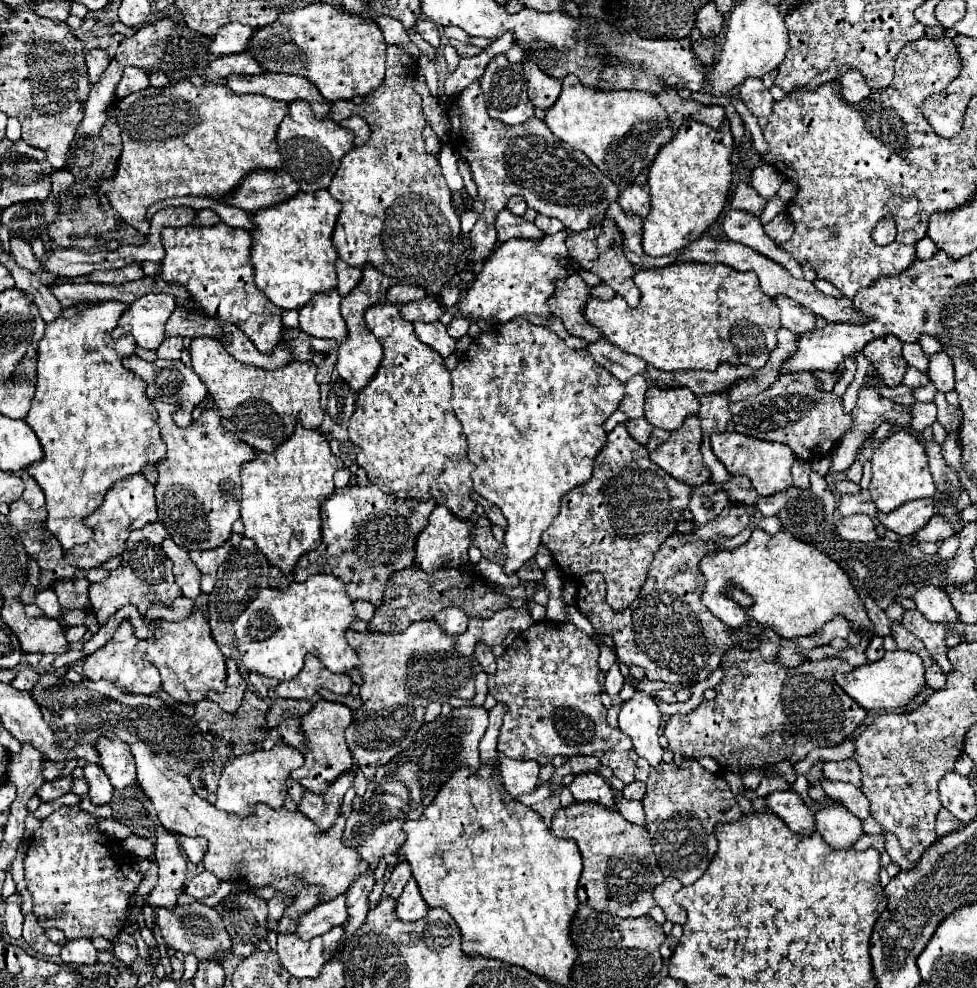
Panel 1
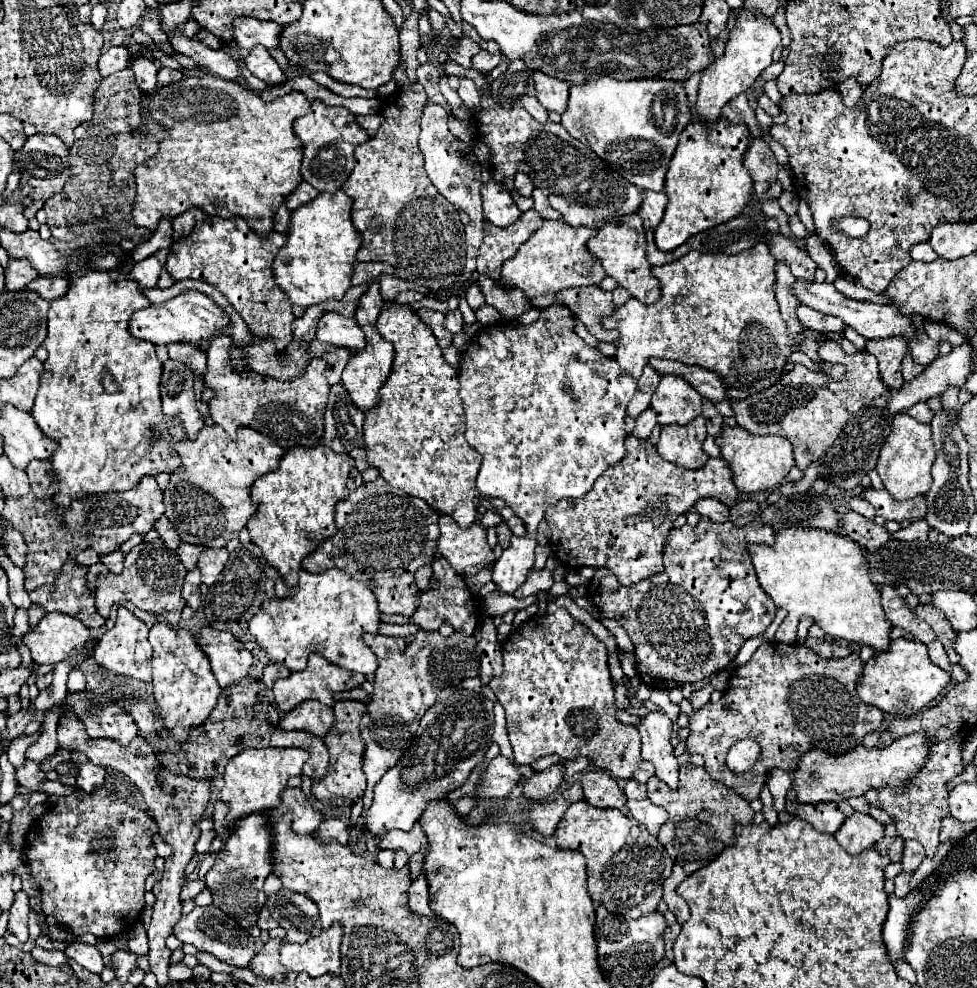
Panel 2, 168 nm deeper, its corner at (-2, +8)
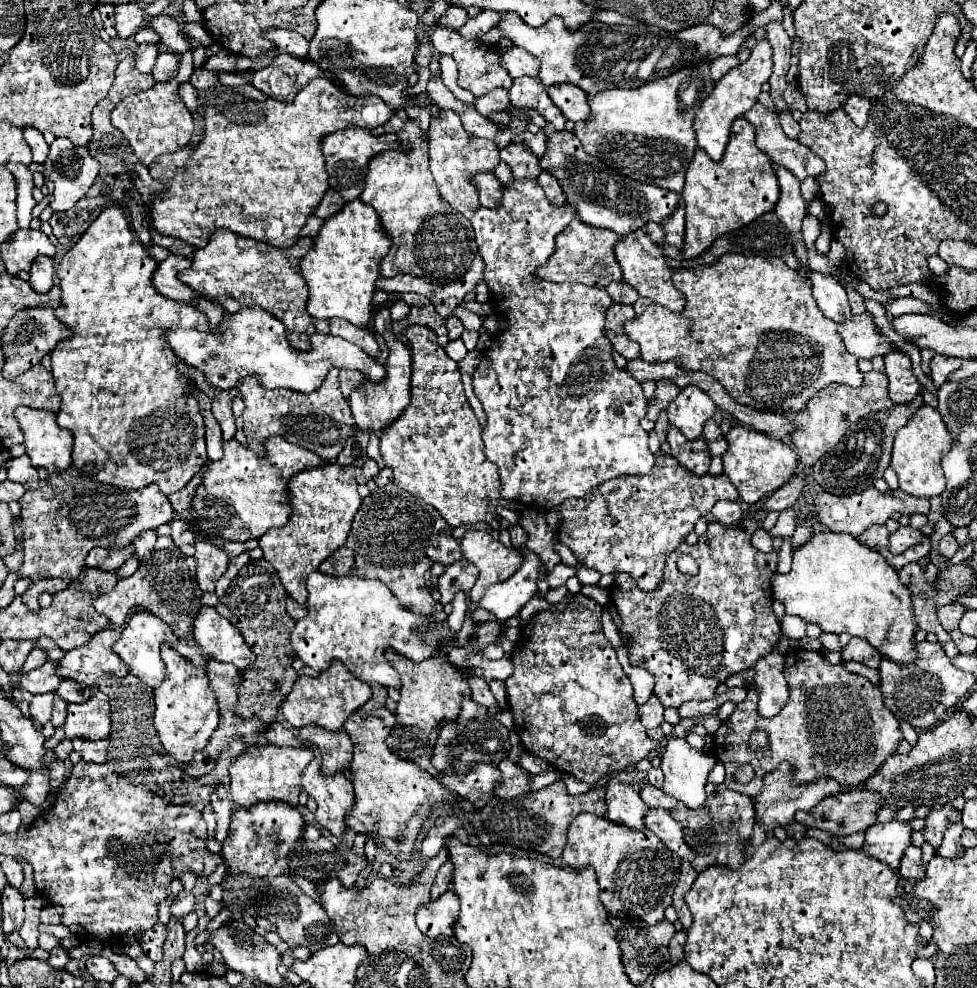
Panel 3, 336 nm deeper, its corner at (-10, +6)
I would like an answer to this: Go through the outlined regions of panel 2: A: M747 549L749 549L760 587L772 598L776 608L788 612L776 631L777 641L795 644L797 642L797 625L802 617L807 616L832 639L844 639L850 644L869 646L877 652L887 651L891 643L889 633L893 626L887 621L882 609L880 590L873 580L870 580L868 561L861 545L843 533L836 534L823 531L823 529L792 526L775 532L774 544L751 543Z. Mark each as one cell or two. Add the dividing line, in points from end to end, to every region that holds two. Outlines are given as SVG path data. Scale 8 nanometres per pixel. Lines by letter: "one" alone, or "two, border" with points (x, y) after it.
A: one

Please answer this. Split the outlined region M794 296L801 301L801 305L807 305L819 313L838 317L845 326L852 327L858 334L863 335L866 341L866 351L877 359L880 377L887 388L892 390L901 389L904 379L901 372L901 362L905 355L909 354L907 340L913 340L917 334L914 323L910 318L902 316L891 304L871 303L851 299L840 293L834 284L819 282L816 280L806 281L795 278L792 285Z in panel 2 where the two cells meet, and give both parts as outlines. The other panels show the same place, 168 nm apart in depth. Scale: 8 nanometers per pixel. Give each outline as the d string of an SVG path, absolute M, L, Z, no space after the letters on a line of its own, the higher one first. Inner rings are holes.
M795 278L792 285L794 296L801 301L801 305L807 305L819 313L825 313L830 316L838 317L845 326L852 327L858 334L863 335L867 340L882 339L887 337L901 337L904 340L913 340L917 334L914 323L910 318L902 316L891 304L871 303L870 301L861 301L851 299L840 293L834 284L819 282L816 280L806 281Z
M887 337L866 341L866 351L877 359L880 377L887 388L901 389L904 379L901 362L909 354L907 340L901 337Z

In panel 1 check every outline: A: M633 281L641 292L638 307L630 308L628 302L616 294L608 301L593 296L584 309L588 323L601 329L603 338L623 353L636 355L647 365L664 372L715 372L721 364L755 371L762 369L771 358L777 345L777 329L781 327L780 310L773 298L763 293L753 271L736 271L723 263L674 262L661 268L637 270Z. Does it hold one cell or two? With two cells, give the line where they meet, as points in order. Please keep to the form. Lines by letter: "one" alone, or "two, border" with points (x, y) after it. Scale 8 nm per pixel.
A: one

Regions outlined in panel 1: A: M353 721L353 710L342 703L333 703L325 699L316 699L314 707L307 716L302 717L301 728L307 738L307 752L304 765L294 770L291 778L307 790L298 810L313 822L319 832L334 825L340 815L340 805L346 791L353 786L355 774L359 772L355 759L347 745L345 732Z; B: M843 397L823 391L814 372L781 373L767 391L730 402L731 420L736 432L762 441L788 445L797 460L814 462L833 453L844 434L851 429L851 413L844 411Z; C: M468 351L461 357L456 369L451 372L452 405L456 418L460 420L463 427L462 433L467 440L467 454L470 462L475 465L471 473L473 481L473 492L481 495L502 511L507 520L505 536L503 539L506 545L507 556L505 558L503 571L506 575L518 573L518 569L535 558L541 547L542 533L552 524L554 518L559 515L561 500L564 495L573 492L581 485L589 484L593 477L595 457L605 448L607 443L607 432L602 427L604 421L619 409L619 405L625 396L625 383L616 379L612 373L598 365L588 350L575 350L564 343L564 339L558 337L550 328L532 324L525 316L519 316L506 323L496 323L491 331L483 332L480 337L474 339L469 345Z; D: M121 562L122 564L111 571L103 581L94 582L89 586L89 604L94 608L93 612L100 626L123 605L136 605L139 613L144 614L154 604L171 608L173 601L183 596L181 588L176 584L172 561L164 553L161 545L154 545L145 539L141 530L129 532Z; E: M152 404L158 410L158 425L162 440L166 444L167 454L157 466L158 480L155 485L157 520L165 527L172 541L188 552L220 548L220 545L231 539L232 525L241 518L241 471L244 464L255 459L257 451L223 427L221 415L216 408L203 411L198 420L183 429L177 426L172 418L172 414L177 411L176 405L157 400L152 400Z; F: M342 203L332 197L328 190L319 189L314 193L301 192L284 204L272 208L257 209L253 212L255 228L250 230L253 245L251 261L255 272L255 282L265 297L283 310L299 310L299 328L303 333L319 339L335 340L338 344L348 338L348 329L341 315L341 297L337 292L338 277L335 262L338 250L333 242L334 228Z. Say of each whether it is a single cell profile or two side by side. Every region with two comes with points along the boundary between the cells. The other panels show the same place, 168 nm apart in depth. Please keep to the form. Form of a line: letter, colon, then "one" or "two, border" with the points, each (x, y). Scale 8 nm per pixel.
A: two, border (355, 773), (353, 771), (343, 773), (322, 793), (307, 791)
B: one
C: one
D: one
E: one
F: two, border (336, 290), (320, 292), (299, 310)

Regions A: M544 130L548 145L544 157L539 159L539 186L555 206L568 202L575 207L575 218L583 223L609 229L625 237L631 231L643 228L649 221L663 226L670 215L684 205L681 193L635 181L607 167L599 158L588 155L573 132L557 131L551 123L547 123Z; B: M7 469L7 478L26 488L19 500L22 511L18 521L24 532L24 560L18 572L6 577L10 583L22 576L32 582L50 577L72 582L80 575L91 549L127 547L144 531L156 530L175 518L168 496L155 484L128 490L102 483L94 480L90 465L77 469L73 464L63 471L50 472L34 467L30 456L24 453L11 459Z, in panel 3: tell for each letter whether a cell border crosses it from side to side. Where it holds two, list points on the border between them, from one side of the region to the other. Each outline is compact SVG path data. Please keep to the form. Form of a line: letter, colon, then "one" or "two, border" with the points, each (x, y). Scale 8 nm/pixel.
A: two, border (541, 171), (547, 170), (556, 179), (567, 201)
B: two, border (37, 468), (37, 486), (26, 490)

